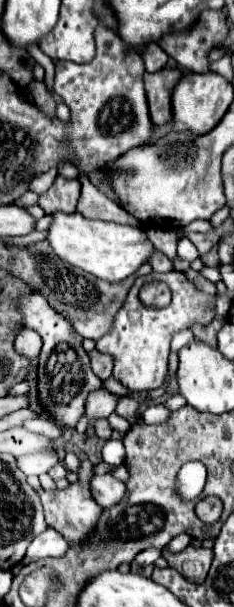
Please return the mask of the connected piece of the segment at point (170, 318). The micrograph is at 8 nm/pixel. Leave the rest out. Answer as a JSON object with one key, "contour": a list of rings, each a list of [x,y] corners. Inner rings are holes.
{"contour":[[[182,271],[150,273],[144,277],[138,277],[130,287],[122,309],[116,313],[110,333],[96,341],[96,349],[100,353],[114,357],[114,377],[130,391],[158,389],[164,383],[164,377],[168,371],[170,335],[178,329],[190,327],[190,323],[206,325],[208,321],[212,321],[212,313],[206,309],[212,301],[214,301],[214,295],[206,295],[194,289],[194,285],[184,277]],[[152,279],[166,281],[168,287],[172,289],[172,303],[166,309],[146,309],[138,301],[138,291],[142,287],[142,281],[152,281]]]}

